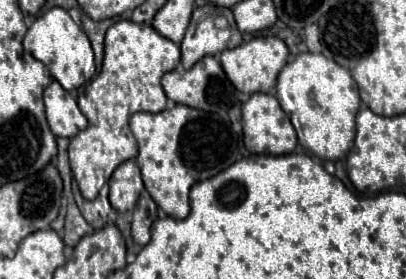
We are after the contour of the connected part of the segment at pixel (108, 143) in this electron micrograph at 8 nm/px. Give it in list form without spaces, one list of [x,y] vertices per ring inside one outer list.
[[[119,20],[115,22],[107,34],[105,34],[105,60],[101,66],[101,72],[83,88],[81,96],[77,98],[79,110],[87,116],[89,126],[79,132],[75,138],[71,138],[69,144],[69,164],[71,172],[79,184],[81,194],[87,200],[95,200],[103,184],[111,178],[113,170],[123,164],[125,160],[131,160],[137,156],[137,140],[129,134],[129,118],[135,112],[161,112],[167,104],[167,96],[161,88],[161,76],[169,70],[175,70],[181,64],[181,52],[179,46],[167,38],[163,38],[151,24],[135,24],[131,20]]]

